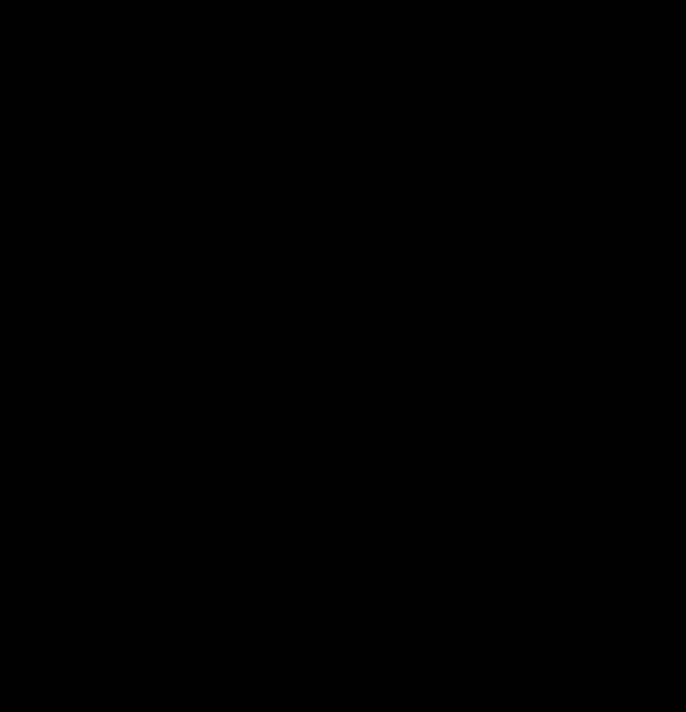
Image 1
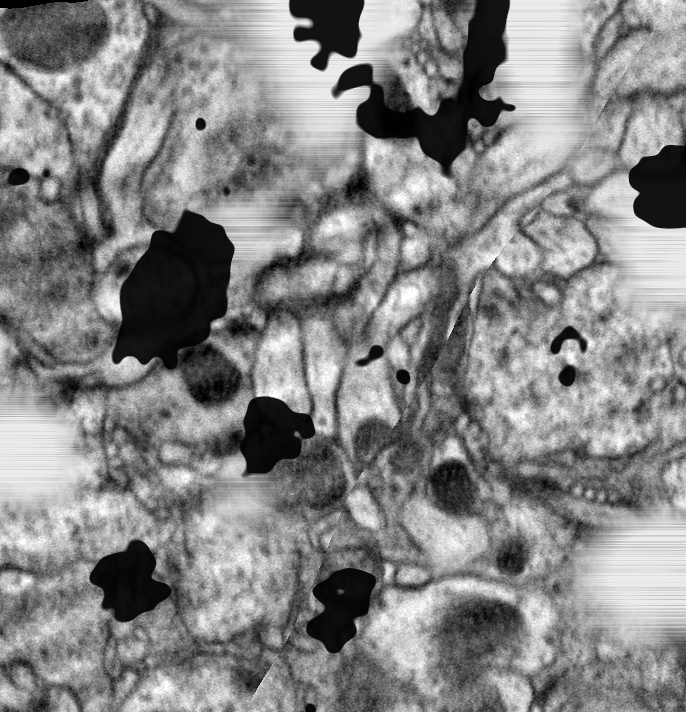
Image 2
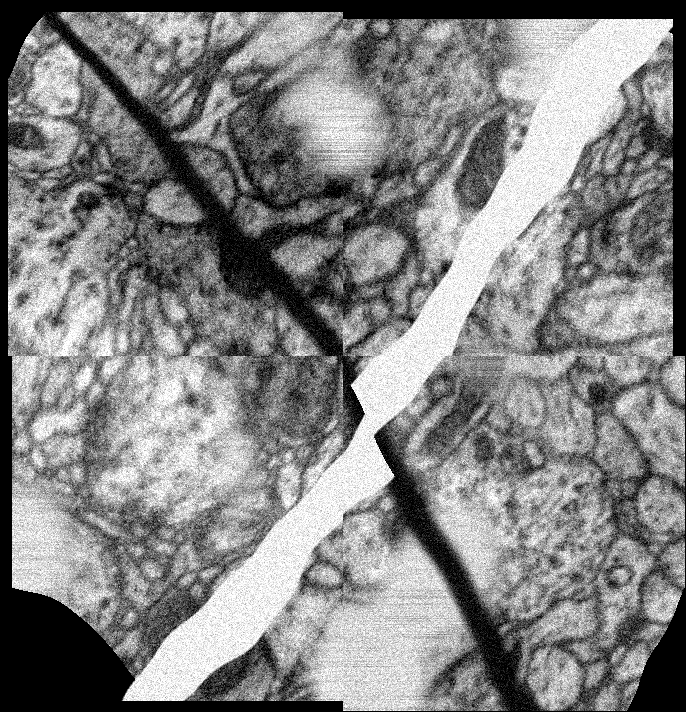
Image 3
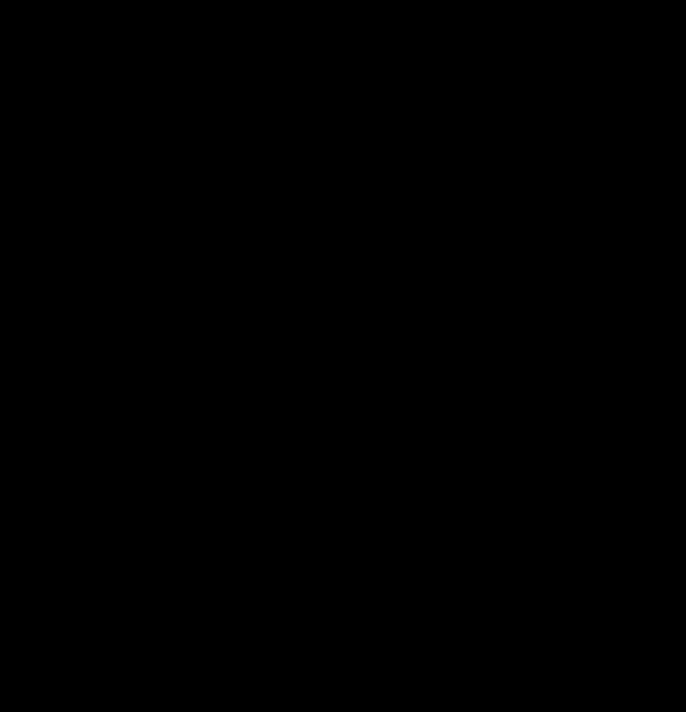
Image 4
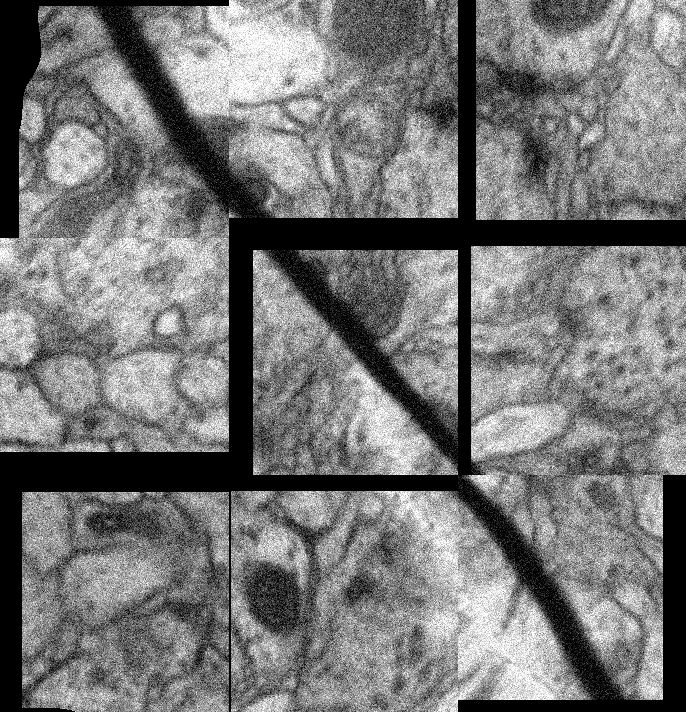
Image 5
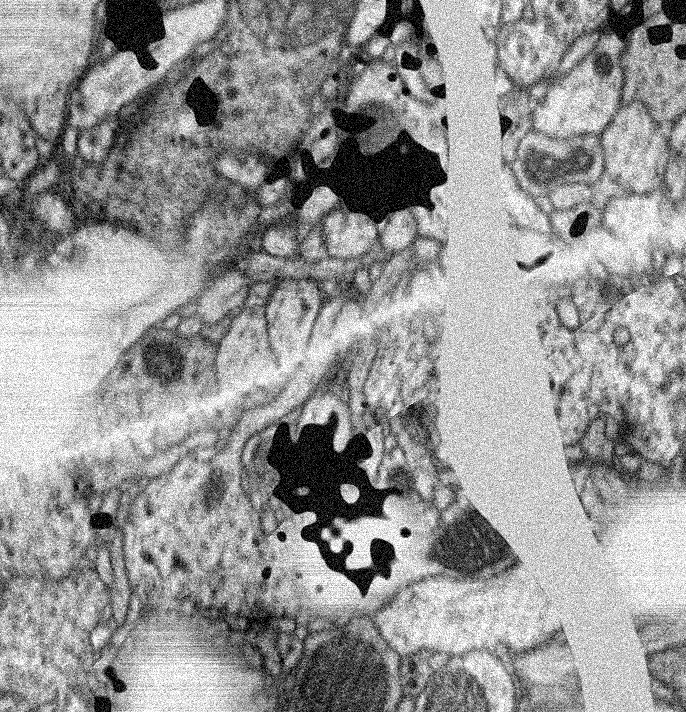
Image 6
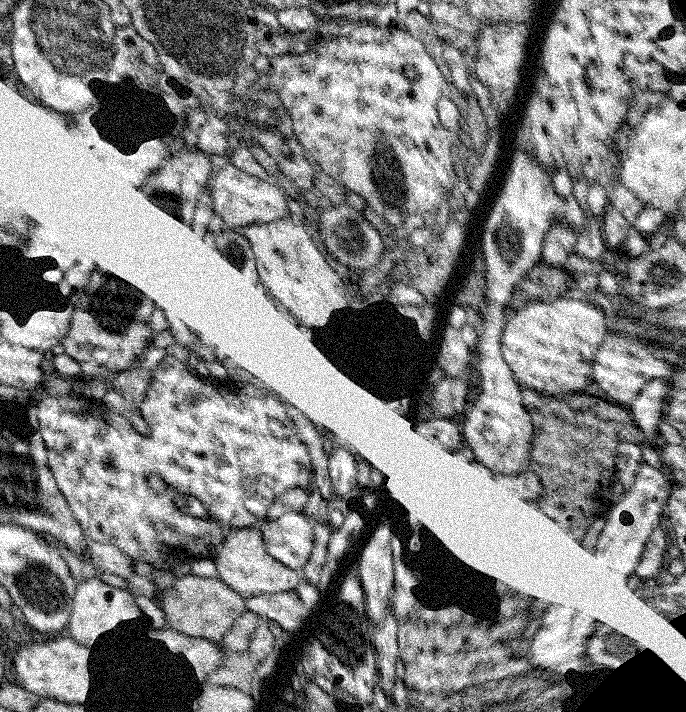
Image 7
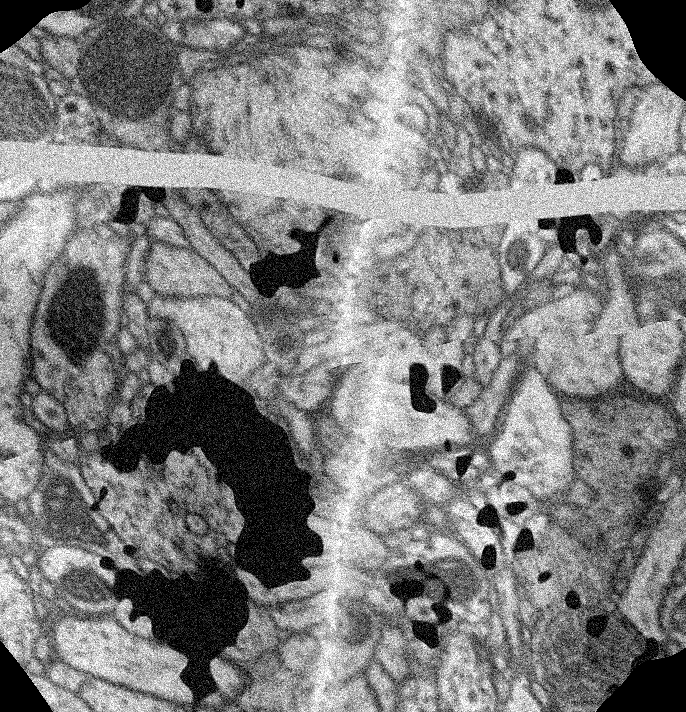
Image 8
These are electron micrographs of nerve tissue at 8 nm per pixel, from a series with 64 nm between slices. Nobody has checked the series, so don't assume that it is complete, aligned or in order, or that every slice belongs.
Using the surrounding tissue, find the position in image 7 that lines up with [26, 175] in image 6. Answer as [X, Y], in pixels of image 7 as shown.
[663, 399]

